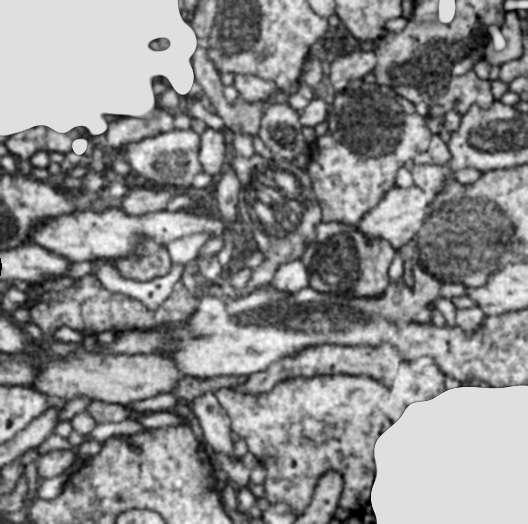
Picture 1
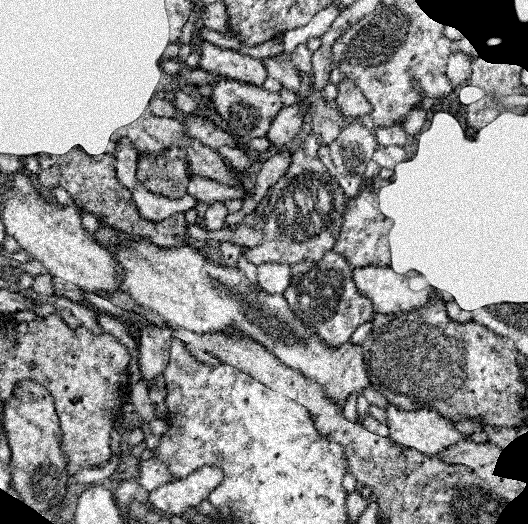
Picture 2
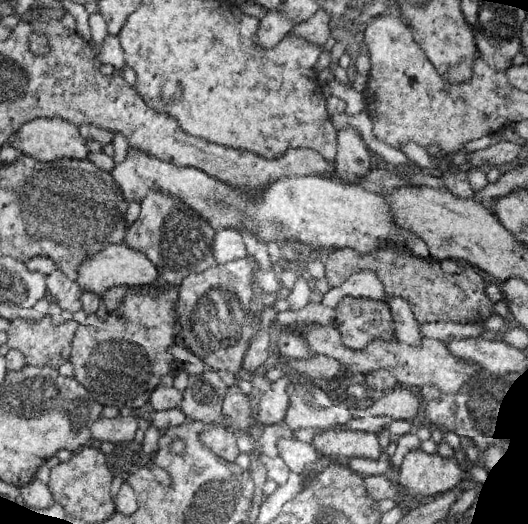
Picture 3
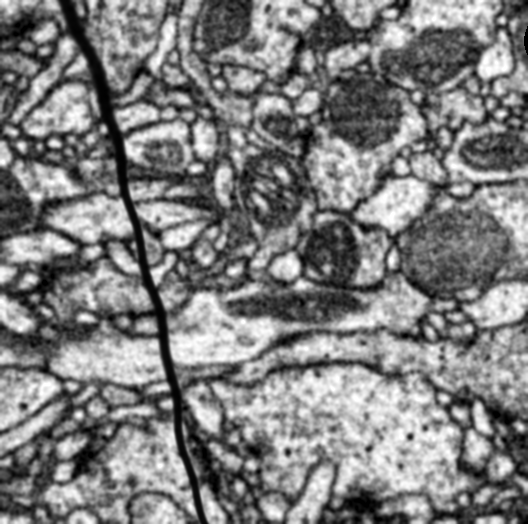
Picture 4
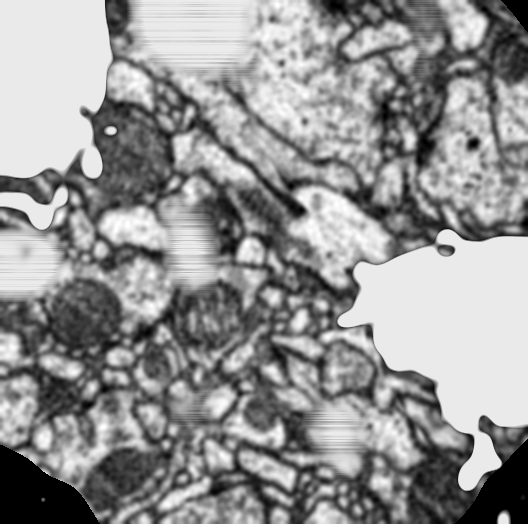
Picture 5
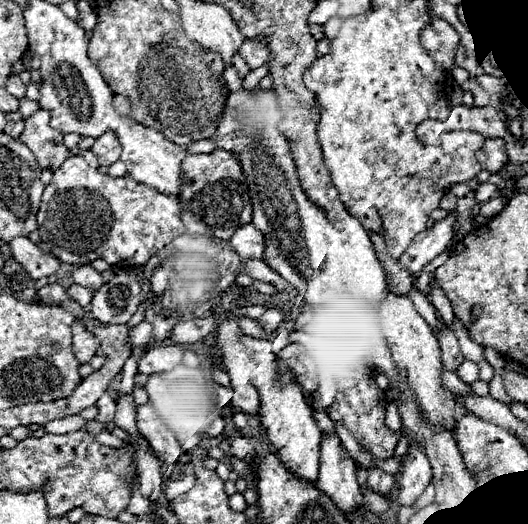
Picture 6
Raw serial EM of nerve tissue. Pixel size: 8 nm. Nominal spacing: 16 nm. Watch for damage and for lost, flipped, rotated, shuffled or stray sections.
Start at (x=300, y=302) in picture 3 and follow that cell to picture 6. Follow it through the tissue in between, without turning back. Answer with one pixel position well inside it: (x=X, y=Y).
(x=269, y=320)

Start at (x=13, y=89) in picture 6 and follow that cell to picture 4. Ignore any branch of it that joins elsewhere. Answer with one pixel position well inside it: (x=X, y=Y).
(x=515, y=99)

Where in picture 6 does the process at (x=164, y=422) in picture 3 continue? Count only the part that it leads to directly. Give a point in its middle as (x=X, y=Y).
(x=83, y=295)

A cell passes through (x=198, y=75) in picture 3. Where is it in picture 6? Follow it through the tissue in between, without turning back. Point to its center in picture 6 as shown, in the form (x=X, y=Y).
(x=377, y=83)

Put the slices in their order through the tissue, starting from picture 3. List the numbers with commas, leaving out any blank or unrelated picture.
3, 5, 2, 4, 1, 6

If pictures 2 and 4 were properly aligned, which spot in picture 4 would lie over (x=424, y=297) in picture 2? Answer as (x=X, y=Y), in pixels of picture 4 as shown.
(x=423, y=195)

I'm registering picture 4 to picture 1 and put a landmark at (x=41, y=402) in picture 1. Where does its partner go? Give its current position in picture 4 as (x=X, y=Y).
(x=55, y=384)

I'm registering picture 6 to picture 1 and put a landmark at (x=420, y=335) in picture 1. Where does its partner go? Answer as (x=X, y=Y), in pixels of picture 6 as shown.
(x=286, y=95)

